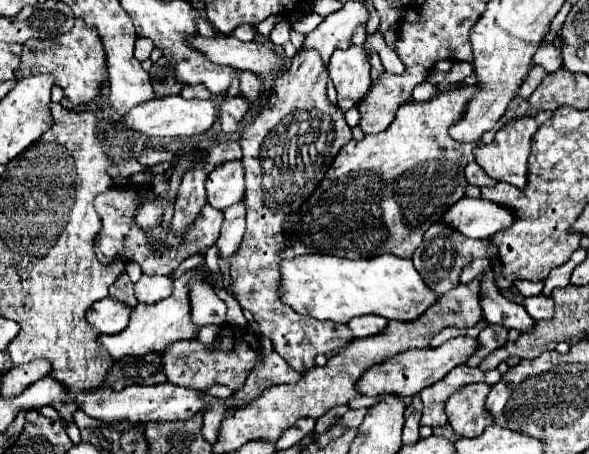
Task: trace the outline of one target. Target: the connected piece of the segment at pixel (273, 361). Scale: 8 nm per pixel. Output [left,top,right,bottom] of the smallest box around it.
[234,352,301,401]

